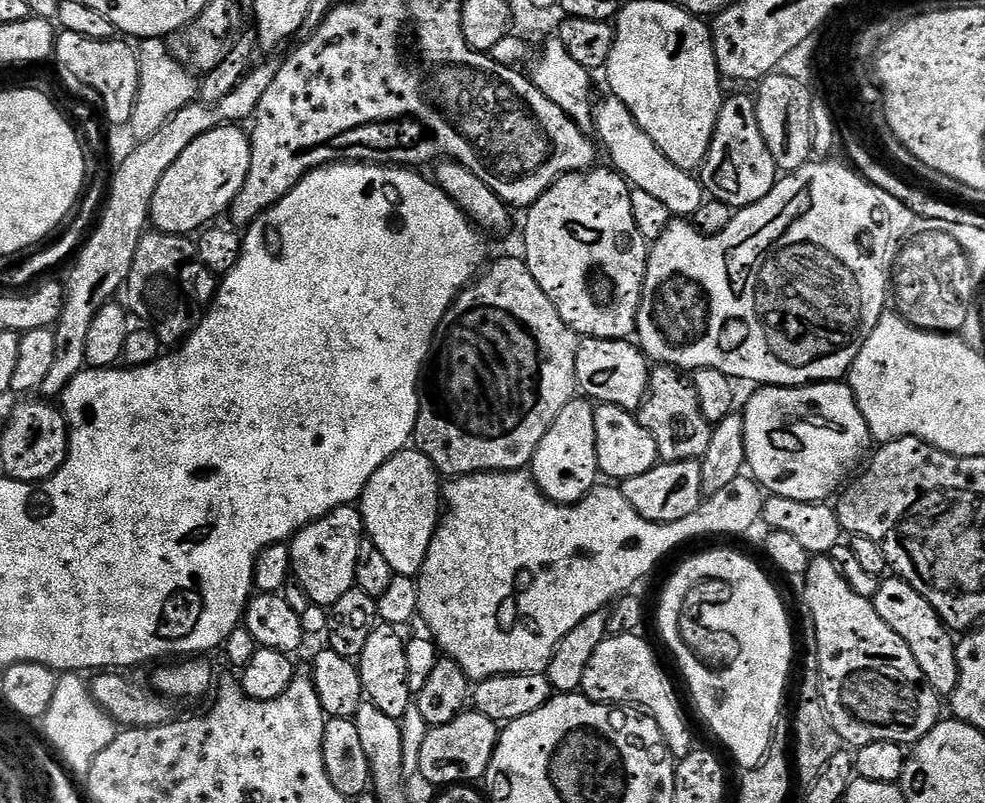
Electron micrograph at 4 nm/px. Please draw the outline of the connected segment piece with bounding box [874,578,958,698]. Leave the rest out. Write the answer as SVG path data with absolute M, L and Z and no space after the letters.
M899 578L888 579L880 580L880 588L874 597L878 618L882 618L882 622L886 622L886 626L890 626L890 630L894 630L894 634L898 634L906 646L910 646L910 654L914 654L914 662L918 662L922 670L925 685L934 689L941 698L951 697L958 686L957 641L952 640L953 633L934 606L930 606L930 602L926 602L926 598L922 598L914 586Z

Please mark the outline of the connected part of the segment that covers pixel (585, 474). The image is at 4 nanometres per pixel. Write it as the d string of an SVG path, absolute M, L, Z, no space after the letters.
M574 398L566 406L562 406L562 414L554 418L550 430L546 430L546 438L538 442L538 450L530 465L530 475L545 496L549 496L559 504L576 504L597 487L596 476L601 475L594 438L593 401L587 398Z

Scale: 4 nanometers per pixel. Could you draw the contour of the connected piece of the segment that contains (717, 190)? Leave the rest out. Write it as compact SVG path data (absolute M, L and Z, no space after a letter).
M751 95L732 96L723 101L718 114L718 122L714 130L714 138L710 142L710 150L707 158L698 172L698 179L704 186L705 193L711 199L721 200L723 204L729 204L732 209L739 210L766 198L770 190L776 185L778 169L766 142L762 138L762 130L758 130L758 118L756 117L756 101Z

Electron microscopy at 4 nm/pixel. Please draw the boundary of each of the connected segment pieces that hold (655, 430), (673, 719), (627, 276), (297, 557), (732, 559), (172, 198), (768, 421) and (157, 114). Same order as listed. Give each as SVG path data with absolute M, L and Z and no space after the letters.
M661 364L649 371L648 393L639 406L638 419L643 428L650 430L650 438L654 438L663 463L704 459L713 425L702 414L702 406L698 406L698 390L681 369Z
M643 635L609 636L594 650L590 666L580 683L583 695L600 704L617 706L635 706L652 716L662 730L673 757L683 758L694 750L692 732L688 729L688 720L684 717L684 708L676 697L676 688L670 677L664 673L662 665L656 661L656 652L643 640Z
M593 166L587 172L571 172L558 178L558 182L554 182L554 186L550 186L542 198L527 208L522 256L530 274L534 274L534 282L546 290L546 298L554 302L562 322L566 322L577 337L627 340L636 330L650 244L642 238L638 222L634 222L628 181L611 167L600 167Z
M359 507L335 508L330 514L310 522L290 541L291 575L311 603L325 610L332 607L342 594L356 587L358 550L366 539L364 519Z
M720 548L717 552L704 552L701 556L692 556L672 577L660 596L660 636L668 643L670 651L676 655L680 663L680 672L692 691L692 700L700 711L702 719L708 723L708 728L728 747L728 752L741 764L741 769L756 768L768 756L768 747L774 734L774 726L781 723L780 707L784 704L784 691L788 688L788 675L792 672L792 624L788 621L788 612L784 609L784 600L776 593L774 585L768 581L768 576L748 556L740 552L731 552L728 548Z
M240 126L215 128L190 142L178 162L162 174L158 190L152 199L151 223L162 232L196 234L211 225L215 216L220 216L232 207L232 199L242 190L246 174L250 170L252 141L249 133Z
M821 382L806 384L803 388L760 386L753 392L756 393L742 409L746 438L746 468L752 479L765 493L782 498L794 498L798 502L824 502L835 497L845 481L857 471L856 463L860 459L865 459L869 451L868 444L870 445L866 418L862 418L862 410L858 410L858 402L851 388L844 382Z
M163 39L141 40L138 44L140 57L140 81L138 82L138 98L134 106L131 126L137 141L150 138L178 110L193 103L198 96L198 80L193 73L182 67L172 56L172 49Z

